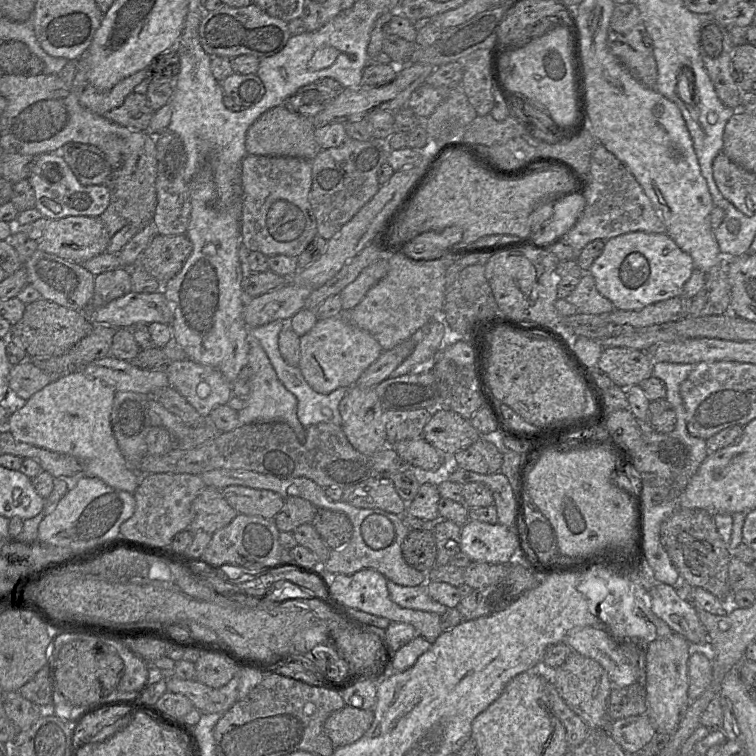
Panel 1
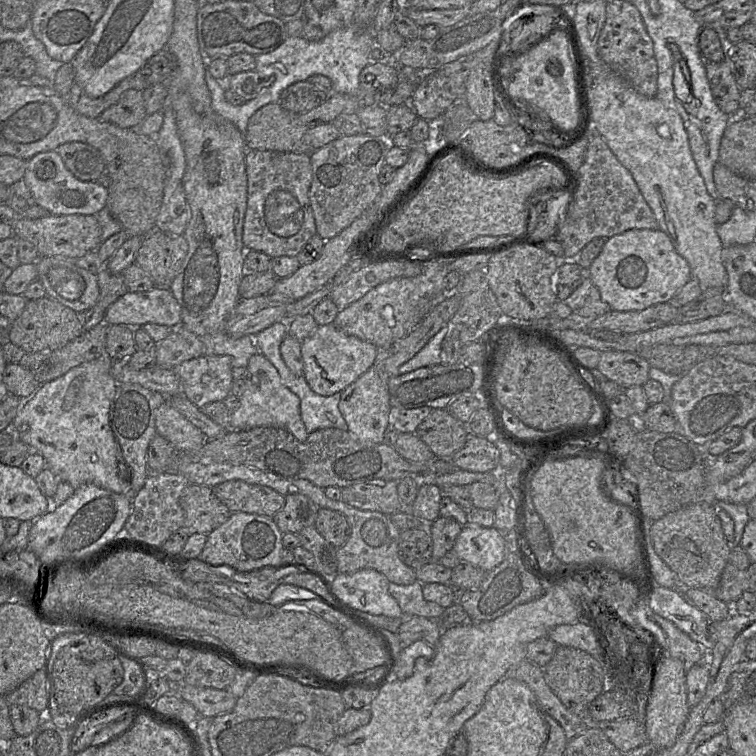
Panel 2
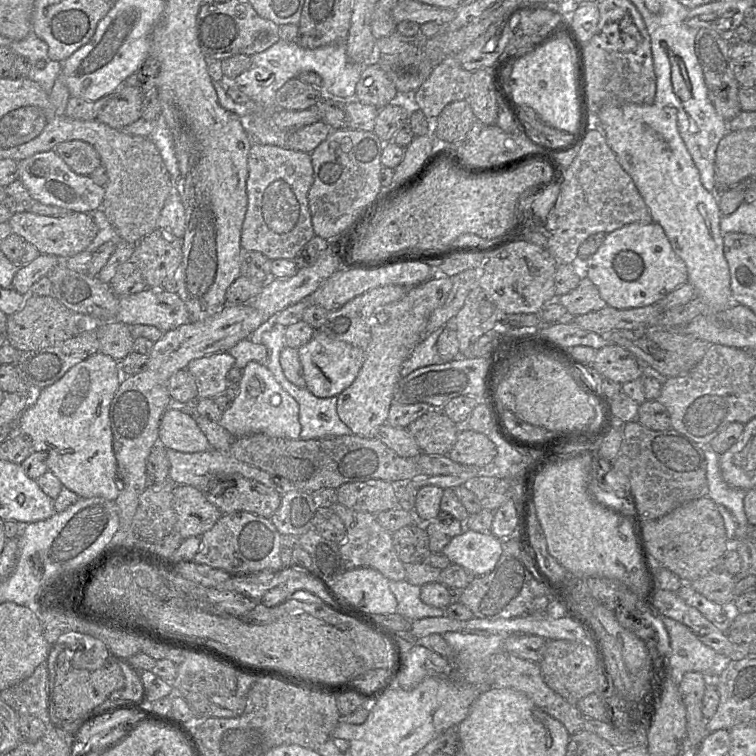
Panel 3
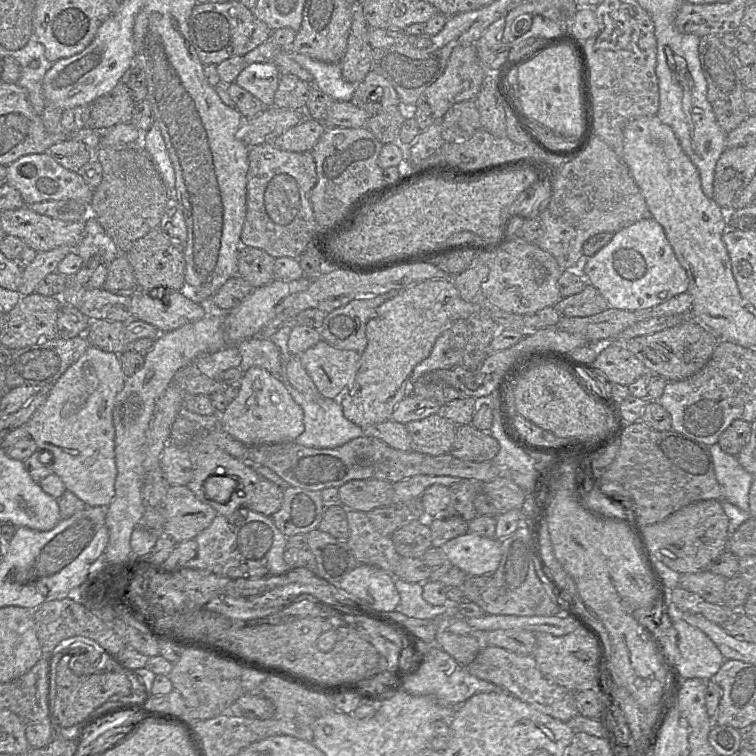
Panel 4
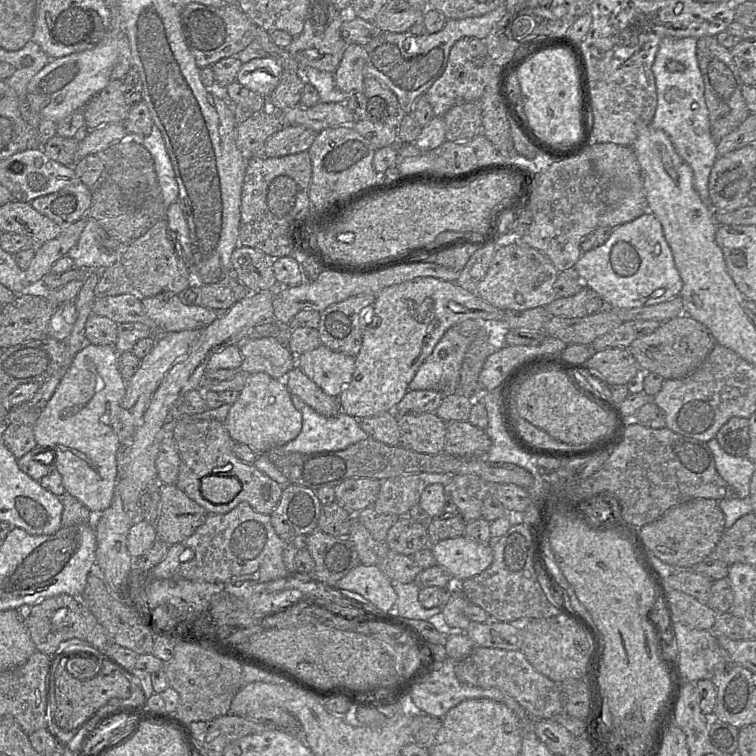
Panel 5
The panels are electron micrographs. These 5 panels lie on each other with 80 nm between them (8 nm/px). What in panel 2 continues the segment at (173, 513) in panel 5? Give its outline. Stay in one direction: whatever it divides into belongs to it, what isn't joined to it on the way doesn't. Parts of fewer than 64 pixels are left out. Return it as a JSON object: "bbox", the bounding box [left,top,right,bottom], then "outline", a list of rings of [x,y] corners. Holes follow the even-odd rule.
{"bbox":[180,484,230,534],"outline":[[[190,484],[180,497],[180,506],[184,512],[184,525],[188,533],[209,534],[225,523],[230,510],[214,495],[208,486]]]}

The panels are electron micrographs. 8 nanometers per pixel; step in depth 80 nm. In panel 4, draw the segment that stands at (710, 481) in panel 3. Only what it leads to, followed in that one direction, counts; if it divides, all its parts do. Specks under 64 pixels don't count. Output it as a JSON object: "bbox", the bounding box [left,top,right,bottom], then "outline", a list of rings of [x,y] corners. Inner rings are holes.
{"bbox":[708,443,754,512],"outline":[[[718,443],[708,447],[715,477],[722,490],[722,500],[748,512],[749,489],[754,476],[740,465],[736,456],[724,452]]]}

